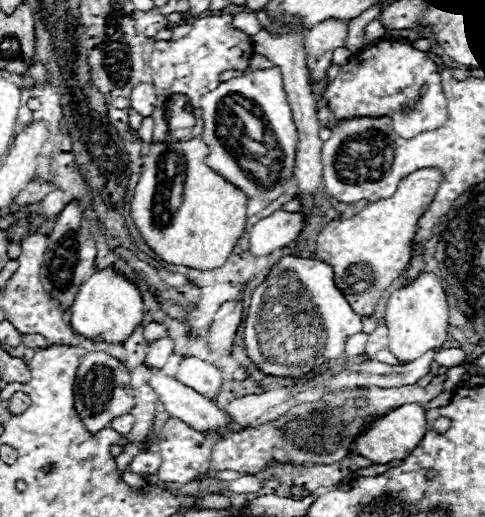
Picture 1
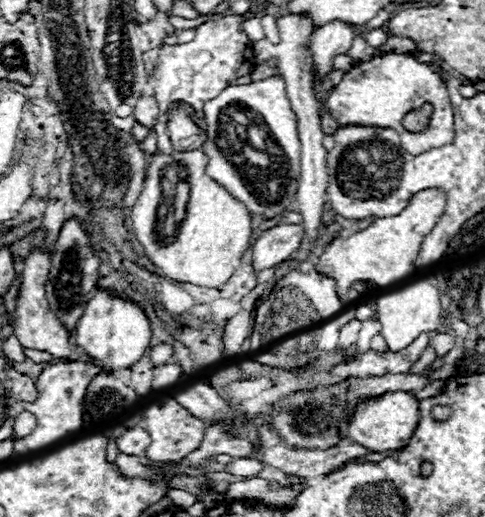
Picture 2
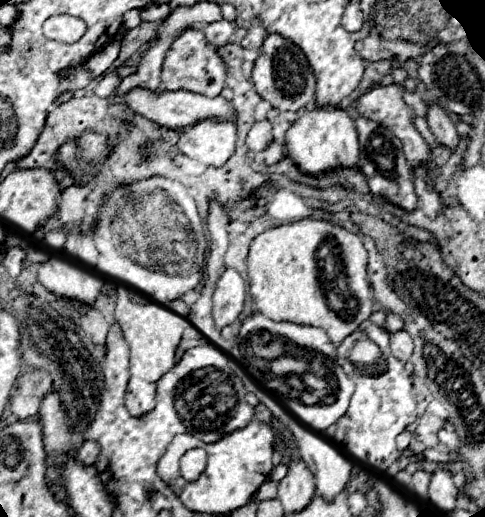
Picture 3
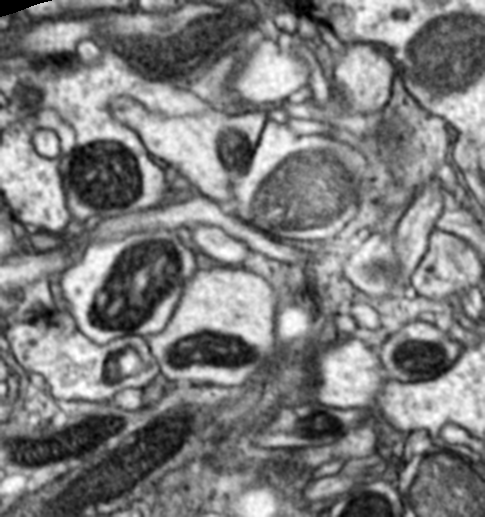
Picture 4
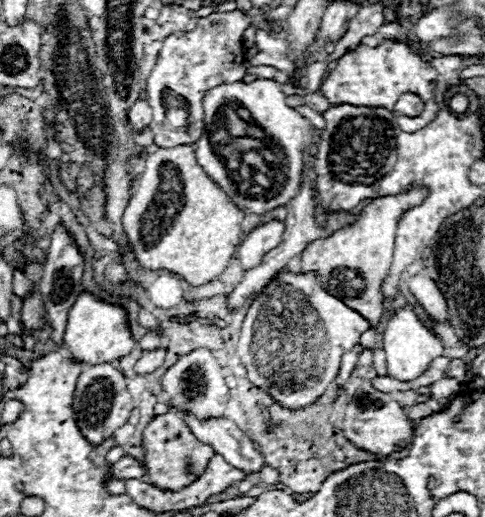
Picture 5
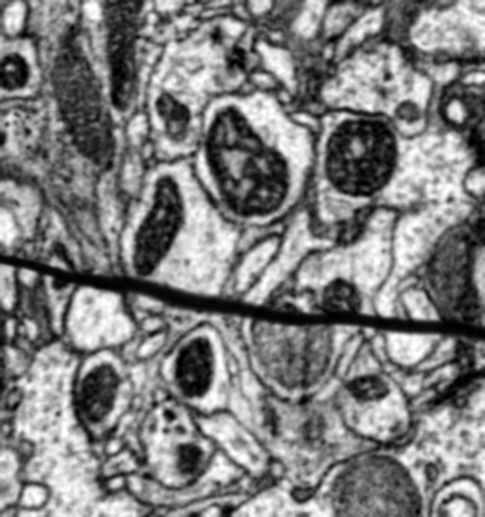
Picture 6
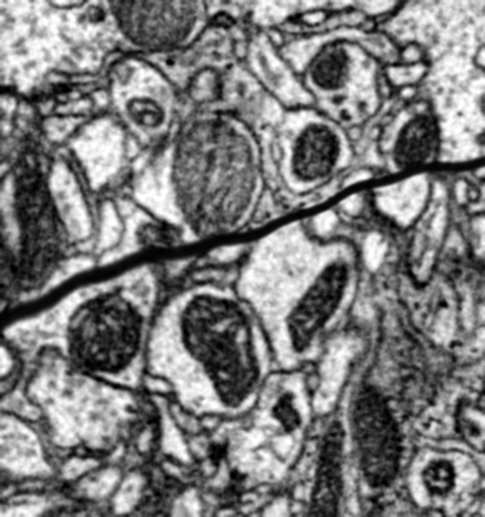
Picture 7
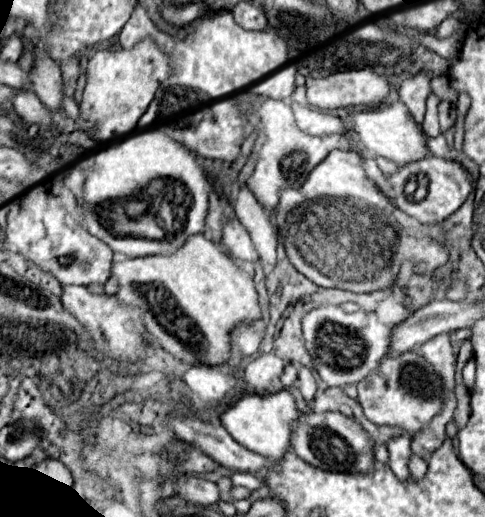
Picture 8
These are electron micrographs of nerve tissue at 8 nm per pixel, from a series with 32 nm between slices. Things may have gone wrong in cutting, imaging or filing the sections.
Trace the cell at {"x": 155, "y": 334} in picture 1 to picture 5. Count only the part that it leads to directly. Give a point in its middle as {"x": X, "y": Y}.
{"x": 151, "y": 341}

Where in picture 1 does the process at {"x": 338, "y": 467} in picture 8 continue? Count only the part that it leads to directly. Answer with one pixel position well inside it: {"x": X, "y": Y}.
{"x": 103, "y": 391}

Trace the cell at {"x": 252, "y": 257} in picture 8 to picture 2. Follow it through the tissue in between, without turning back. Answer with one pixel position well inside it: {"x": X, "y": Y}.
{"x": 274, "y": 246}

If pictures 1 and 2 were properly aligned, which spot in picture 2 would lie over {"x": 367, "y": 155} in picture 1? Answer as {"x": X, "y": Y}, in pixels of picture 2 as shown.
{"x": 373, "y": 169}

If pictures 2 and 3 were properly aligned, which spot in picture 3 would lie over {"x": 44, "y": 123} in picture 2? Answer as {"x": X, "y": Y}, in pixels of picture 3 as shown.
{"x": 484, "y": 278}

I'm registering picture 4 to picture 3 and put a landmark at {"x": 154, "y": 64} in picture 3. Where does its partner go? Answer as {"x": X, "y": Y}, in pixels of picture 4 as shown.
{"x": 456, "y": 227}

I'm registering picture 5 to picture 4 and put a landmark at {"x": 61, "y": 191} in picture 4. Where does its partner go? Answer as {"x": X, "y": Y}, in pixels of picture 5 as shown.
{"x": 360, "y": 104}

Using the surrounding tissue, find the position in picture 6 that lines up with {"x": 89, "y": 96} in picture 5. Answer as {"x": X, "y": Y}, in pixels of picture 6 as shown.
{"x": 88, "y": 105}

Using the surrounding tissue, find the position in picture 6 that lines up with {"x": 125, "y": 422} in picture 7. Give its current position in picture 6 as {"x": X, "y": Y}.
{"x": 328, "y": 75}

